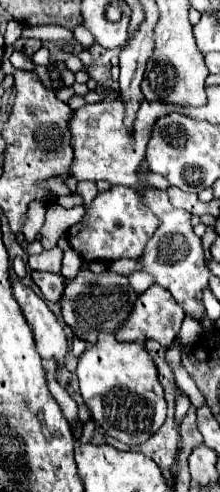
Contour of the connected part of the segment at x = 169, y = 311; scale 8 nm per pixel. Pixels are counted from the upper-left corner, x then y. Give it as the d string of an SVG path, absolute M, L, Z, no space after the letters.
M153 285L139 295L127 323L123 323L115 335L119 341L155 339L167 347L177 337L183 317L185 313L175 303L171 293L159 285Z

